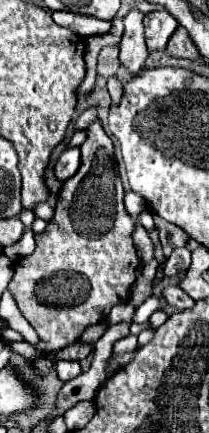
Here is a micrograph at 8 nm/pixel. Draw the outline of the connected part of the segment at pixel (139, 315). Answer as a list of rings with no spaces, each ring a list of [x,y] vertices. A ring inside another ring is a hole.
[[[150,296],[150,298],[136,310],[134,322],[136,322],[136,324],[144,324],[144,322],[148,322],[148,318],[150,318],[156,310],[160,310],[160,298]]]

